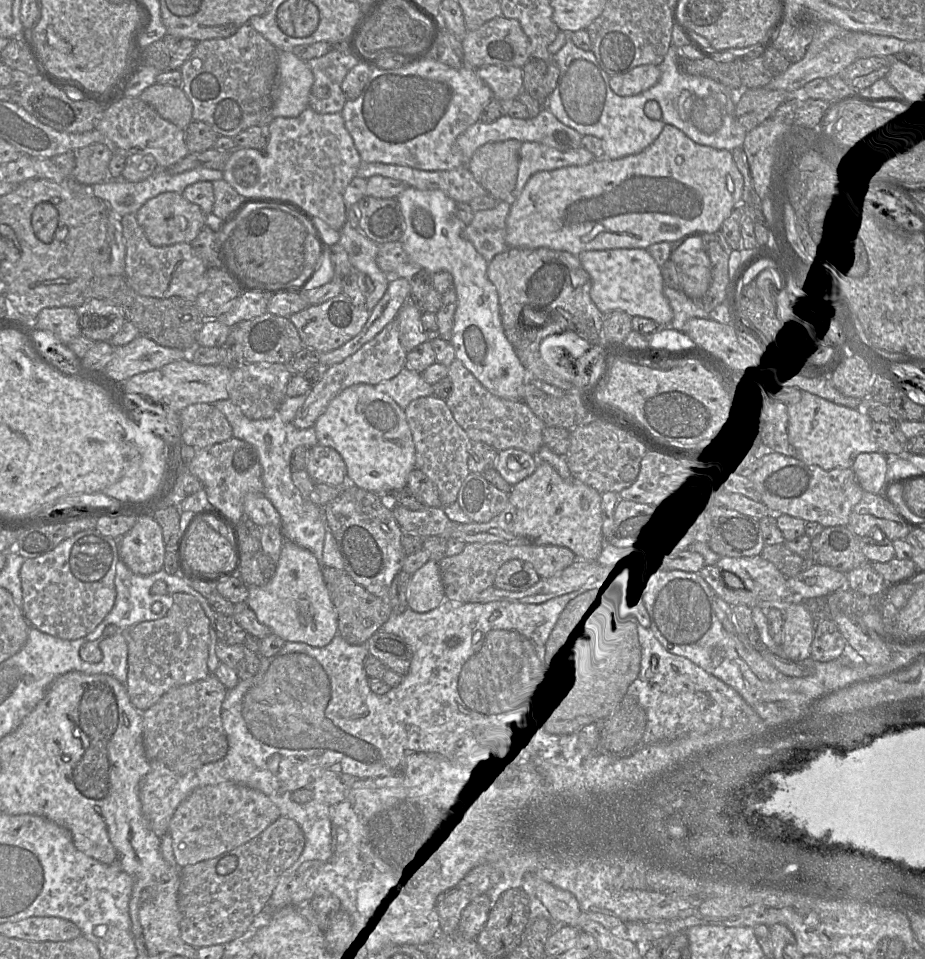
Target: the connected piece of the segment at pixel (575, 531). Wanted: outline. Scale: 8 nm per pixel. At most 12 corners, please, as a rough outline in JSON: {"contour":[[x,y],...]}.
{"contour":[[539,461],[486,523],[452,521],[466,544],[604,545],[601,493]]}

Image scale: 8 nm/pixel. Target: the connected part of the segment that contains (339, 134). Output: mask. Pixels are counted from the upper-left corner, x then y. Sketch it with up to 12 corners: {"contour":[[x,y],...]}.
{"contour":[[342,113],[274,117],[235,148],[243,197],[300,205],[340,231],[362,163]]}

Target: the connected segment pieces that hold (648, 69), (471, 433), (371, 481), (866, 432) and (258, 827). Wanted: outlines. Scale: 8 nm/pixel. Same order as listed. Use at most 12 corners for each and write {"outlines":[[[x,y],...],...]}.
{"outlines":[[[641,65],[610,76],[618,96],[634,96],[654,86],[659,66]],[[457,358],[445,403],[471,441],[531,455],[545,424]],[[372,385],[337,394],[318,444],[383,495],[416,468],[404,410]],[[797,389],[785,403],[795,457],[824,470],[880,452],[864,409]],[[199,787],[167,834],[181,868],[246,843],[279,817],[264,793]]]}

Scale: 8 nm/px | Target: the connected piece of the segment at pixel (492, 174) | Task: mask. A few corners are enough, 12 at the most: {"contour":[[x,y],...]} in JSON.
{"contour":[[486,143],[466,165],[497,201],[511,204],[521,144]]}

